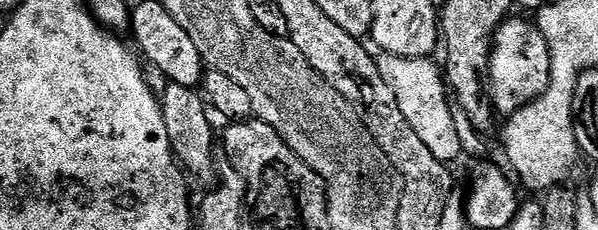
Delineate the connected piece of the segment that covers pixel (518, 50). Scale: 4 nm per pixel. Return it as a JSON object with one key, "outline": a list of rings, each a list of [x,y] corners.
{"outline":[[[508,18],[495,34],[491,52],[491,92],[496,112],[505,117],[535,101],[551,82],[548,44],[535,26],[521,19]]]}

